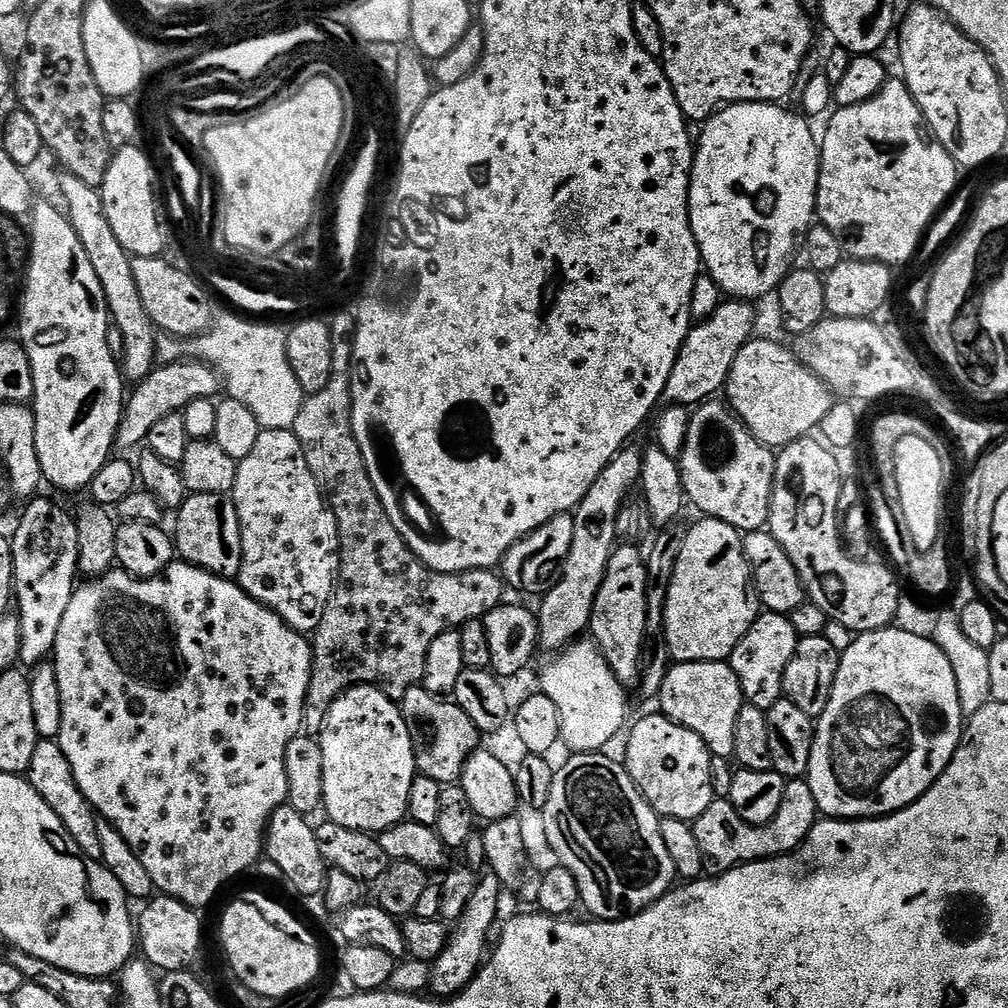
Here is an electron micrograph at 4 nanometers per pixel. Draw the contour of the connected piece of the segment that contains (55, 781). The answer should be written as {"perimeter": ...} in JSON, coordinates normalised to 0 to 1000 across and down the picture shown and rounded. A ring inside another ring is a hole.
{"perimeter":[[[59,733],[39,734],[34,740],[34,749],[26,767],[26,773],[38,788],[42,788],[42,796],[62,812],[62,819],[69,823],[69,831],[81,839],[83,846],[89,851],[101,854],[101,835],[97,832],[97,811],[95,803],[89,800],[85,788],[77,784],[77,776],[73,776],[73,764],[69,764],[69,756],[65,756],[65,748],[62,748]]]}

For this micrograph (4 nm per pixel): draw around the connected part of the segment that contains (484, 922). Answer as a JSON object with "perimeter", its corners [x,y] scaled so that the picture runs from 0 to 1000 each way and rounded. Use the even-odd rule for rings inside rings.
{"perimeter":[[[481,864],[480,867],[481,869],[477,873],[475,870],[471,874],[466,893],[462,895],[462,901],[447,918],[438,946],[435,946],[435,950],[428,953],[424,983],[430,989],[447,990],[452,988],[468,973],[482,951],[482,941],[485,939],[484,928],[487,927],[488,920],[490,920],[490,925],[494,917],[495,897],[498,894],[498,888],[496,888],[498,875],[488,864]],[[480,939],[482,939],[481,944]]]}

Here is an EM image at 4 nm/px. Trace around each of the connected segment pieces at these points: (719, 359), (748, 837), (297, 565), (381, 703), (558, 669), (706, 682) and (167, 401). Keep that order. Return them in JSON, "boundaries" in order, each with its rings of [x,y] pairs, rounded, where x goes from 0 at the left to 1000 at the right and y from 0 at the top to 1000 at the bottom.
{"boundaries":[[[[726,296],[715,300],[706,313],[685,326],[661,379],[657,394],[660,402],[693,403],[719,388],[728,355],[732,355],[732,347],[747,336],[749,310],[743,299]]],[[[798,772],[782,774],[779,777],[776,800],[772,800],[772,808],[768,808],[768,812],[764,812],[764,815],[759,817],[742,817],[721,793],[707,793],[706,799],[688,814],[697,864],[702,867],[713,867],[731,861],[733,857],[780,849],[797,837],[804,823],[810,818],[811,813],[808,787]]],[[[264,425],[256,431],[256,438],[244,454],[234,461],[234,473],[229,489],[236,506],[236,518],[240,526],[240,562],[236,578],[248,593],[260,597],[272,605],[294,627],[309,629],[313,626],[319,609],[333,581],[337,563],[337,534],[333,531],[333,515],[317,487],[308,462],[304,462],[304,450],[300,450],[300,438],[296,438],[289,425]]],[[[352,679],[349,683],[344,683],[338,690],[327,700],[325,711],[321,713],[321,723],[315,731],[319,740],[319,764],[321,765],[321,796],[320,805],[325,805],[324,813],[335,819],[343,819],[347,823],[356,825],[367,825],[376,827],[390,821],[391,818],[398,816],[405,810],[405,793],[407,792],[407,780],[411,772],[415,769],[413,765],[413,749],[409,743],[409,728],[407,718],[401,715],[401,710],[397,707],[398,699],[392,694],[388,694],[377,683],[372,683],[366,679]]],[[[568,637],[559,644],[555,649],[549,650],[548,655],[540,663],[536,671],[535,686],[540,688],[550,696],[556,713],[556,734],[567,741],[568,747],[593,746],[602,743],[602,738],[615,726],[619,718],[619,709],[623,702],[619,699],[620,680],[613,677],[611,670],[605,665],[601,653],[595,648],[590,638],[575,639],[579,637]]],[[[716,655],[668,658],[655,682],[653,697],[655,697],[654,705],[664,714],[688,724],[688,728],[692,728],[692,732],[696,732],[696,736],[700,736],[707,751],[728,751],[728,719],[732,717],[732,704],[736,704],[740,695],[736,688],[736,681],[732,677],[732,669],[728,669],[725,658]]],[[[180,355],[174,357],[172,361],[160,360],[158,363],[151,366],[151,370],[144,375],[144,377],[138,378],[134,382],[135,385],[130,386],[129,392],[123,398],[123,410],[120,412],[120,421],[117,423],[116,433],[114,437],[114,443],[123,447],[120,449],[127,450],[130,444],[138,445],[140,441],[144,439],[149,431],[149,426],[154,423],[160,415],[165,415],[165,411],[170,409],[182,409],[185,403],[188,403],[188,399],[193,397],[208,397],[215,391],[214,388],[219,388],[220,378],[218,376],[218,370],[213,365],[209,365],[206,361],[200,357],[193,355]]]]}

